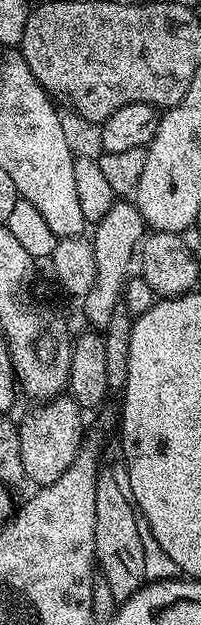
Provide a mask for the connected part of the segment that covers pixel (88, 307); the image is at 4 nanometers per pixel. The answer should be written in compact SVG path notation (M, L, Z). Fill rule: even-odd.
M116 199L113 207L105 211L105 219L94 222L95 237L90 238L93 247L93 257L97 259L97 279L93 287L81 298L83 313L92 330L103 331L109 327L113 309L122 302L123 288L127 285L128 277L132 276L131 261L136 260L137 246L145 237L145 226L141 211L134 200Z

